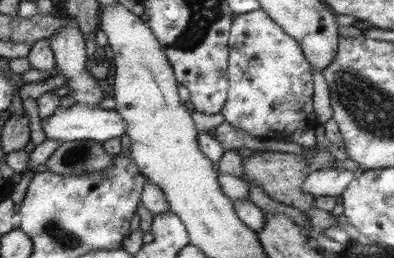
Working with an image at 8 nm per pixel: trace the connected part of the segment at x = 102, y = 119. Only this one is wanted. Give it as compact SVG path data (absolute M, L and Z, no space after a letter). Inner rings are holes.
M81 103L69 108L59 106L41 123L46 140L59 142L94 140L102 143L110 138L121 138L125 127L117 111Z

